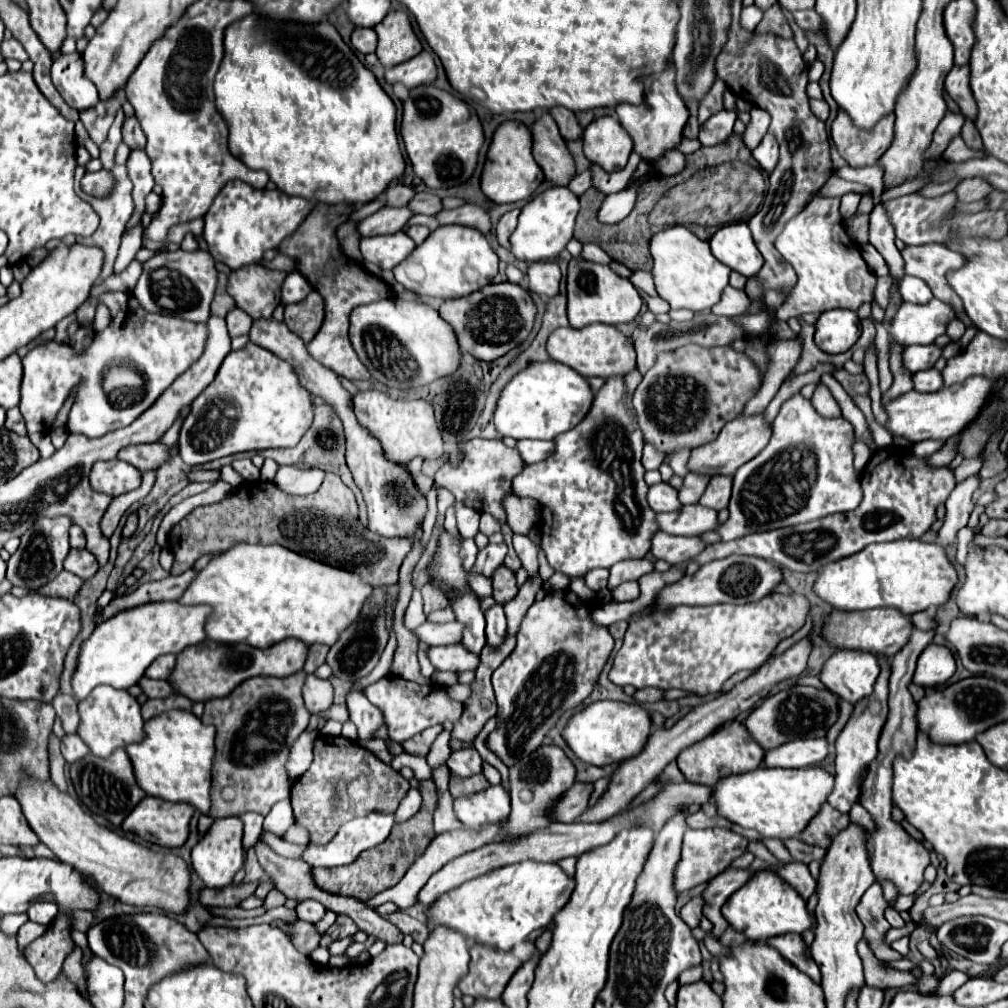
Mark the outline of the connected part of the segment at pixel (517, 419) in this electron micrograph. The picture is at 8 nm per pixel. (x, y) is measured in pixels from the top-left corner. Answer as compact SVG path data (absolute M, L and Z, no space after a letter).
M557 361L531 363L503 389L493 421L503 437L555 439L557 435L577 427L577 423L581 423L589 413L591 403L593 393L583 375Z

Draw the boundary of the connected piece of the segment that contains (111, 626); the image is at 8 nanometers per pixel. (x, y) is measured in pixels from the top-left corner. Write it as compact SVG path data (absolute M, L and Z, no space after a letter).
M179 601L145 603L113 615L105 623L97 625L93 635L81 645L79 665L71 681L75 697L85 699L97 685L129 689L159 655L177 655L185 647L201 643L207 637L205 621L209 615L209 605L183 605Z

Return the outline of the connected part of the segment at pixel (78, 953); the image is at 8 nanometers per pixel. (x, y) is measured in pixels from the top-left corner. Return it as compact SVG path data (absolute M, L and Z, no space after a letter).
M77 947L73 951L73 955L69 955L69 959L65 959L65 965L63 965L63 975L77 987L79 995L85 997L83 993L83 985L85 985L85 975L83 975L83 967L81 967L81 957L83 957L83 951Z

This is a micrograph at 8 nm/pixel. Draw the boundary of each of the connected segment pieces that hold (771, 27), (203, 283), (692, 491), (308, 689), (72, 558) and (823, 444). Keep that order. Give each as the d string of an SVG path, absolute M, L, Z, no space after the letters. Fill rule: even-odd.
M775 3L771 9L765 11L765 15L763 15L763 19L761 19L761 23L757 25L755 31L757 33L771 31L771 33L779 33L781 37L793 37L791 27L789 27L789 23L787 23L787 19L785 19L779 3Z
M177 249L173 253L155 255L147 263L143 263L143 273L133 289L133 295L147 311L171 313L181 319L205 323L209 319L209 305L215 295L215 287L217 287L217 269L215 259L209 255L209 251L197 249L189 253Z
M689 473L689 475L683 479L683 489L679 491L681 503L683 503L683 505L697 503L699 497L703 495L707 483L709 483L709 477L699 475L699 473Z
M307 675L303 685L305 707L311 715L317 715L331 707L333 703L333 687L327 679L317 679L315 675Z
M71 549L67 559L65 559L65 569L69 573L75 573L77 577L87 581L87 579L91 579L99 571L99 565L97 565L95 555L91 555L87 549L83 549L83 551Z
M795 393L781 405L769 445L737 469L729 501L731 515L719 527L721 539L731 541L749 533L793 527L831 513L853 511L861 503L861 485L853 467L853 443L855 429L847 419L827 419L817 413L811 399ZM811 455L817 459L817 479L801 499L801 459L811 459Z

